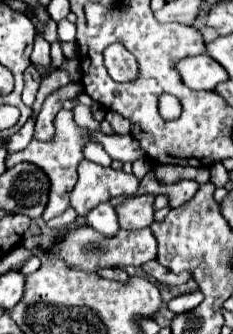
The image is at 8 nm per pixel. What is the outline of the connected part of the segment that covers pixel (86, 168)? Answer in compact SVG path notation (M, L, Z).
M83 160L83 164L79 164L79 182L71 192L71 206L79 216L87 216L87 212L101 202L109 202L116 196L136 195L138 187L139 180L132 173Z

